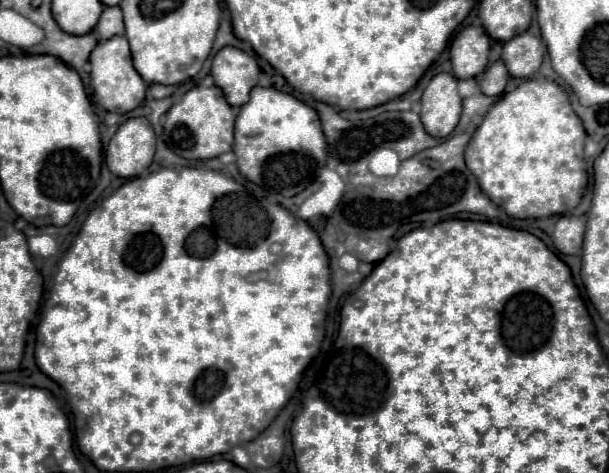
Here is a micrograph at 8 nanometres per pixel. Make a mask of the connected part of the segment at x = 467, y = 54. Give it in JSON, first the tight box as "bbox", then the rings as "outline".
{"bbox":[449,27,489,79],"outline":[[[463,27],[449,47],[452,72],[457,79],[471,79],[487,67],[489,35],[483,27]]]}

